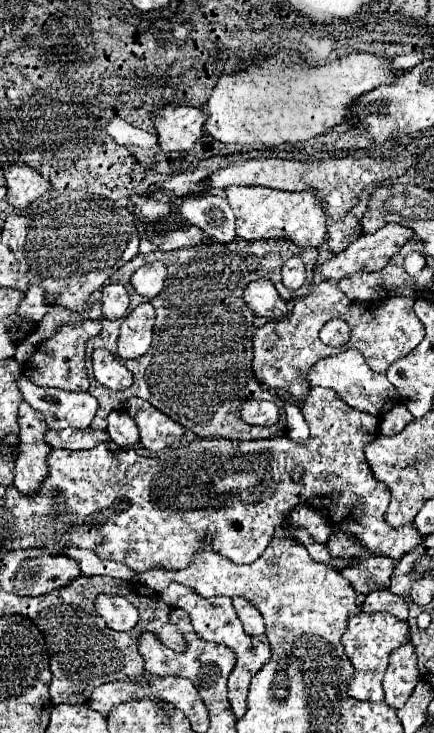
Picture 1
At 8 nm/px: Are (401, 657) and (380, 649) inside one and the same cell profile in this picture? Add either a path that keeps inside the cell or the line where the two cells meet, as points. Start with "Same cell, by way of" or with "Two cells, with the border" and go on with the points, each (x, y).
Two cells, with the border (384, 701), (385, 694), (382, 680), (388, 669), (390, 654), (393, 652), (393, 649), (401, 647), (409, 639)

